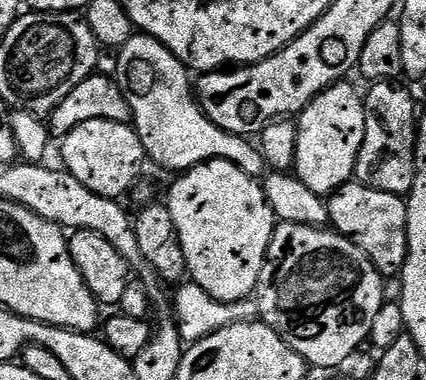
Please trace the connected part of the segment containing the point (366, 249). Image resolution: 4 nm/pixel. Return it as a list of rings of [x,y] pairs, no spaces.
[[[358,182],[342,184],[326,201],[334,231],[350,238],[375,263],[384,277],[398,276],[407,261],[407,202]]]

